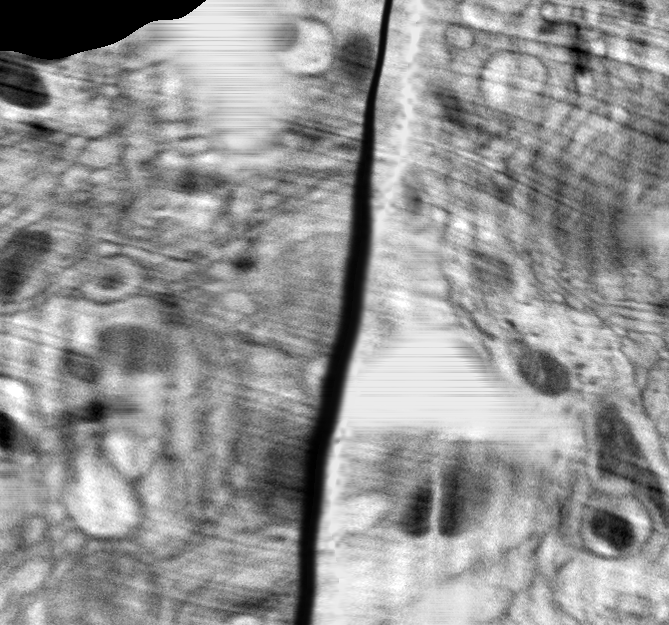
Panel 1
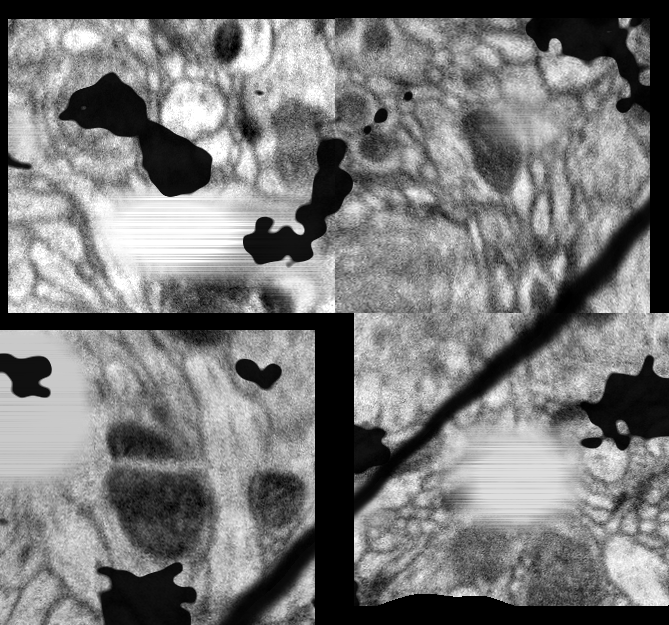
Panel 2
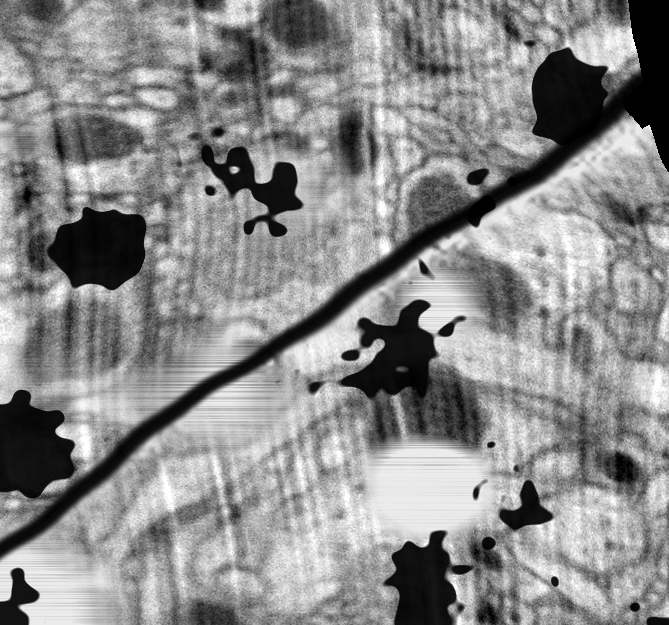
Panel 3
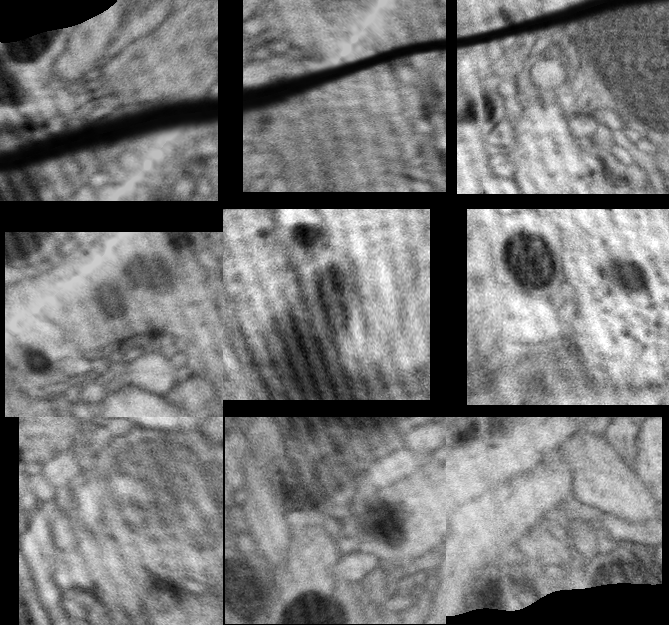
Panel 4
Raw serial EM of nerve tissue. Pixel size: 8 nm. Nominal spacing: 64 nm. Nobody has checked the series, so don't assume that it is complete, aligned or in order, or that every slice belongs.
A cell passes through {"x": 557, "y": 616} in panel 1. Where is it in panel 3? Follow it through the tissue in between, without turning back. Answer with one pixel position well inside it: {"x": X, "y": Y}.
{"x": 580, "y": 590}

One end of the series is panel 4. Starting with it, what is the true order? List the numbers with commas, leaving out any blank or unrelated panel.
4, 1, 2, 3

